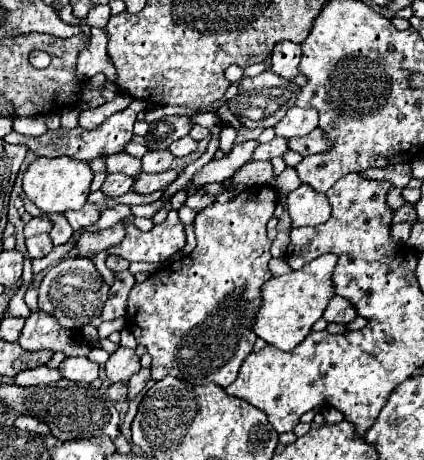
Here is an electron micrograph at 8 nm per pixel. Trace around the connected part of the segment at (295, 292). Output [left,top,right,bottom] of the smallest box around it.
[254,254,336,352]

